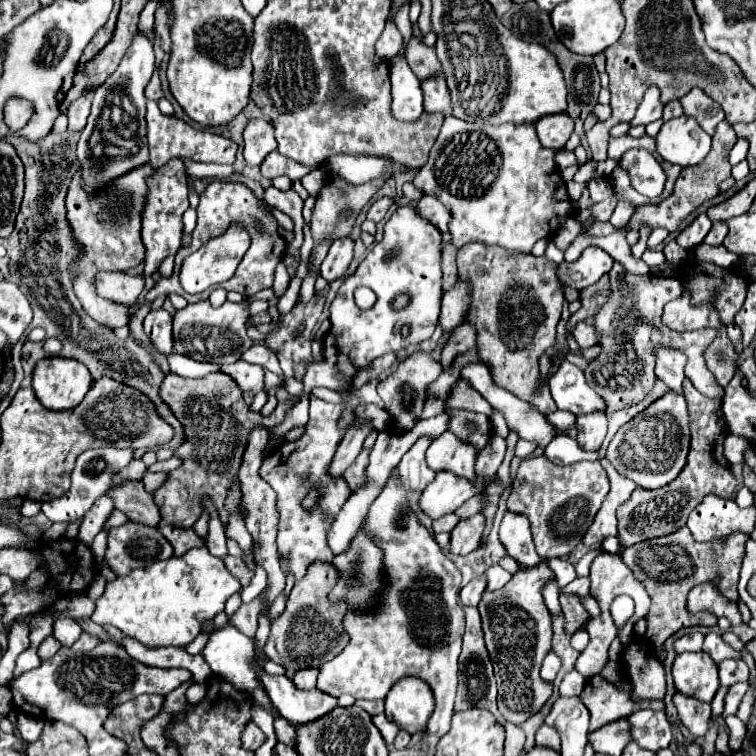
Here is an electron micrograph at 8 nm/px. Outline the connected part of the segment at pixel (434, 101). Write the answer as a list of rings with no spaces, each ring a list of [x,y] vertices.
[[[442,76],[438,78],[428,78],[422,82],[424,90],[424,112],[426,114],[452,114],[452,100],[446,88],[446,82]]]

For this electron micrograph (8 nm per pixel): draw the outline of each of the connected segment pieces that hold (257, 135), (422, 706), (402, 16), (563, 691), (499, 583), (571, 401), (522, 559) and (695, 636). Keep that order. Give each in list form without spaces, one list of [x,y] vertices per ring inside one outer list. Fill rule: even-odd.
[[[248,120],[244,128],[244,160],[250,166],[260,166],[262,160],[276,150],[274,126],[266,120]]]
[[[420,678],[398,680],[386,696],[386,716],[398,728],[414,734],[424,732],[434,710],[434,694]]]
[[[407,2],[398,10],[395,16],[395,23],[403,36],[403,46],[401,50],[398,52],[399,56],[404,56],[405,47],[412,35],[412,24],[409,21],[408,16],[409,9],[410,9],[410,2]]]
[[[572,670],[564,676],[562,684],[560,684],[560,696],[580,696],[580,690],[584,688],[586,678],[580,676],[578,670]]]
[[[494,564],[486,570],[486,578],[488,578],[488,590],[498,590],[512,578],[512,574],[506,572],[504,568],[500,568],[498,564]]]
[[[568,358],[560,362],[558,372],[548,380],[556,406],[572,414],[592,414],[592,410],[606,412],[606,402],[586,384],[584,374]]]
[[[506,512],[500,524],[500,542],[504,544],[508,556],[512,556],[520,566],[532,566],[540,562],[540,556],[534,550],[530,522],[526,516]]]
[[[690,632],[690,634],[686,634],[686,636],[682,636],[674,642],[674,650],[676,650],[676,654],[680,654],[680,652],[700,652],[702,642],[704,642],[704,634]]]

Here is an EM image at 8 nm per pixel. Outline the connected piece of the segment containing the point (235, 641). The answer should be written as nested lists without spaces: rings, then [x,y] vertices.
[[[226,626],[220,632],[214,632],[202,650],[208,666],[220,678],[228,678],[232,686],[240,686],[240,690],[248,690],[254,694],[256,678],[250,670],[250,658],[254,656],[252,640],[240,634],[234,626]]]

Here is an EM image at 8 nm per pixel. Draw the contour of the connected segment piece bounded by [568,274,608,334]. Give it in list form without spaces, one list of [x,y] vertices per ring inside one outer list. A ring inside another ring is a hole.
[[[606,274],[596,284],[580,290],[582,306],[580,306],[580,310],[576,314],[570,316],[570,320],[568,320],[568,334],[570,334],[572,324],[576,324],[576,322],[580,322],[580,320],[584,320],[588,316],[594,316],[598,312],[598,308],[604,304],[606,296],[608,296],[608,276]]]

